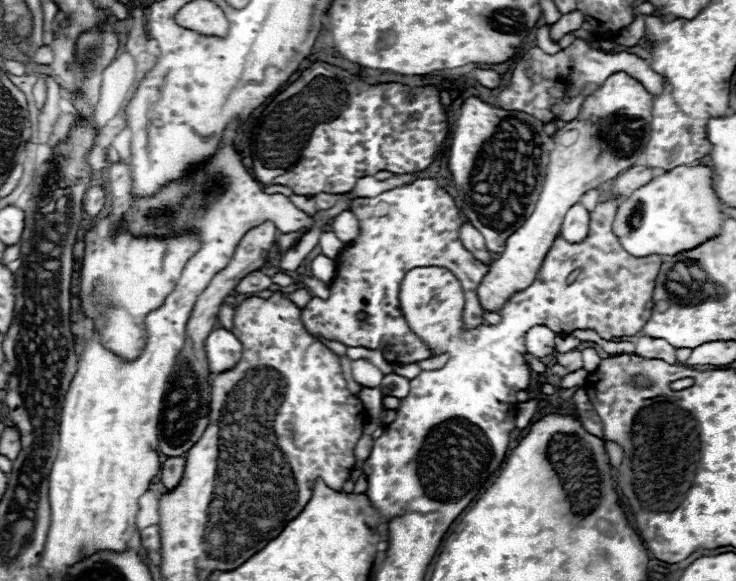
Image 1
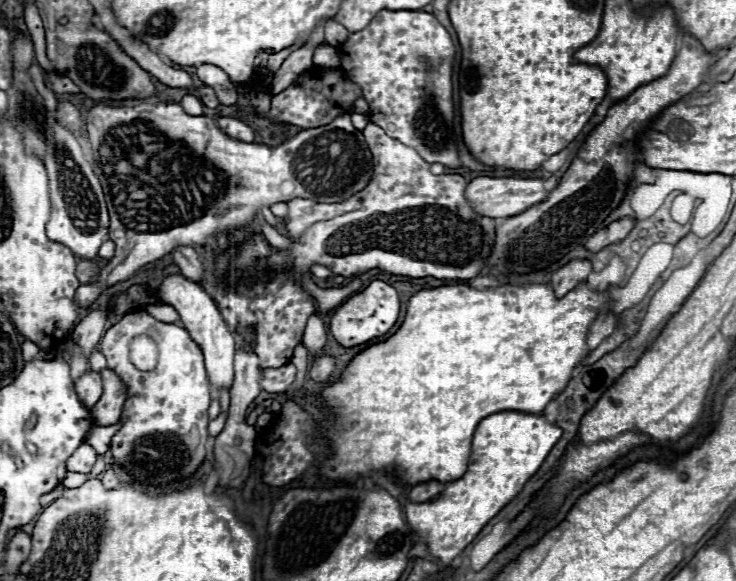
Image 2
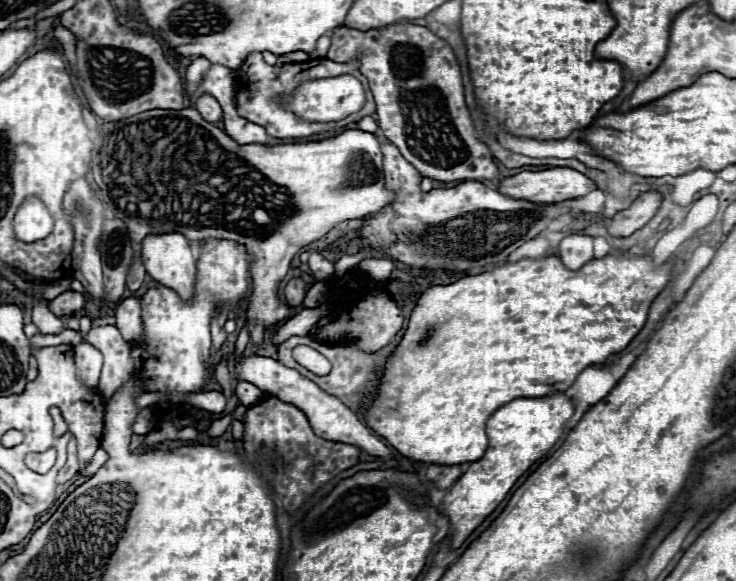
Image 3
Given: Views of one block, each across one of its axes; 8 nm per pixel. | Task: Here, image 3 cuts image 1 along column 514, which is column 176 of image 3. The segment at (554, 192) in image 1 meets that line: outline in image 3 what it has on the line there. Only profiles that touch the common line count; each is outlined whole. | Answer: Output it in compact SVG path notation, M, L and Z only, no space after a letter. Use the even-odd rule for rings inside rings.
M166 232L162 236L146 236L142 240L142 262L146 272L160 284L178 292L182 300L190 300L194 292L194 274L196 274L196 260L190 250L190 242L180 232Z

